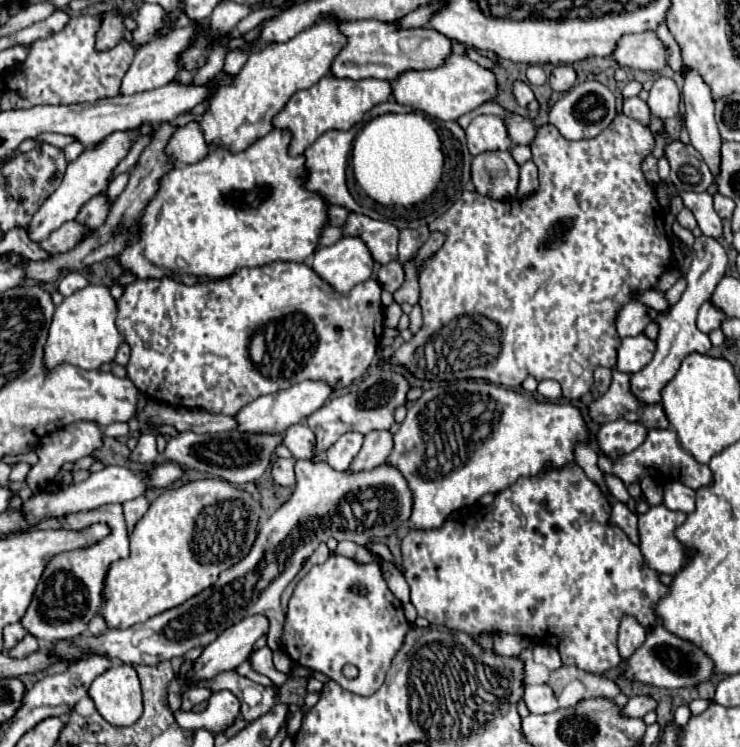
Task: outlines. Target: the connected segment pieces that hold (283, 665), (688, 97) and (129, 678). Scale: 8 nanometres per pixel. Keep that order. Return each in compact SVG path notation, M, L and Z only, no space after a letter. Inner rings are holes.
M275 651L273 654L273 663L277 670L287 674L291 670L291 659L283 651Z
M691 70L685 76L683 104L687 110L687 132L693 148L703 156L713 178L717 176L717 162L721 162L721 136L715 124L715 102L703 78Z
M113 666L89 688L97 712L113 726L133 726L143 714L141 686L133 666Z

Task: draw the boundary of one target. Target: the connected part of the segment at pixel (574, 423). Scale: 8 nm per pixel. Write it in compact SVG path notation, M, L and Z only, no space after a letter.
M459 380L455 384L447 384L447 386L437 386L437 388L431 388L427 392L421 394L421 398L417 398L413 402L413 406L407 410L407 416L405 420L401 422L399 430L393 434L393 450L389 454L389 458L385 460L385 464L389 466L397 466L397 470L401 470L401 474L405 474L405 480L409 482L409 490L413 494L413 514L409 516L409 522L413 528L419 528L419 530L431 530L431 528L439 528L447 516L453 512L453 510L459 510L463 506L471 506L473 502L477 502L483 494L489 494L489 492L501 492L505 488L509 488L513 482L517 482L517 478L521 476L537 476L537 474L543 474L545 470L545 464L551 462L555 468L561 468L565 466L567 462L573 462L575 456L573 456L573 448L577 442L587 442L589 440L589 432L587 432L587 426L585 426L585 420L581 416L581 412L575 408L575 406L569 406L569 404L541 404L529 396L523 396L519 392L513 392L513 390L505 390L497 384L491 384L491 382L471 382L471 380Z

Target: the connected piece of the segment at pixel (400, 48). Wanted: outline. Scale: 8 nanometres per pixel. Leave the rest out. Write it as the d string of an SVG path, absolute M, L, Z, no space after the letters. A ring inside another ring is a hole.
M353 20L343 22L341 32L347 36L347 46L335 58L331 70L337 78L379 78L395 80L405 70L425 70L437 68L451 54L451 42L437 30L401 30L395 24L385 24L379 20Z

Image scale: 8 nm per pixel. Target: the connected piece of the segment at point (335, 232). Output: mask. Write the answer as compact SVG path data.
M325 226L325 230L321 232L321 238L319 238L319 246L317 246L317 250L323 248L323 246L331 246L331 244L335 244L339 238L341 238L341 228Z

